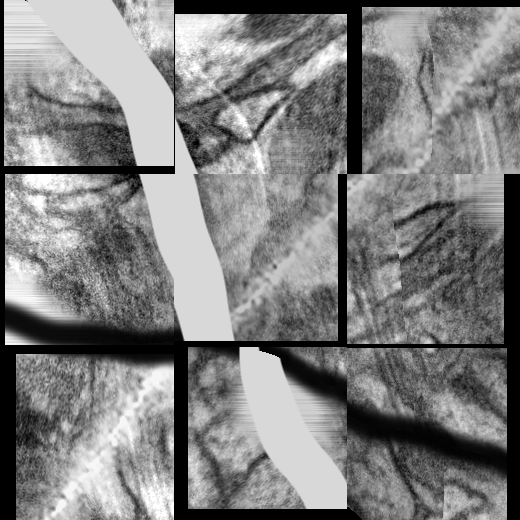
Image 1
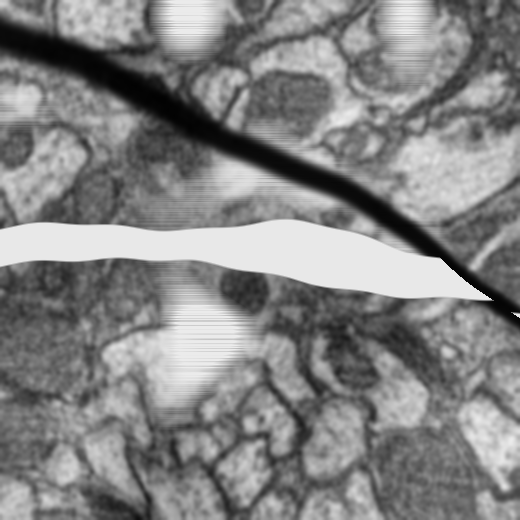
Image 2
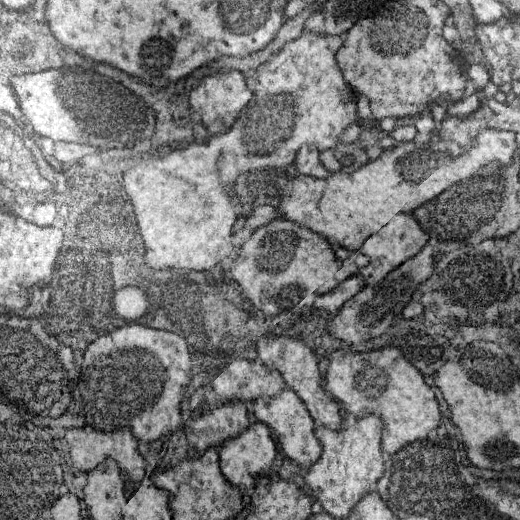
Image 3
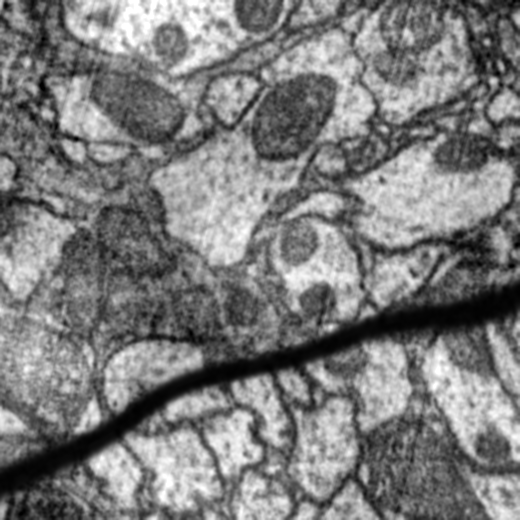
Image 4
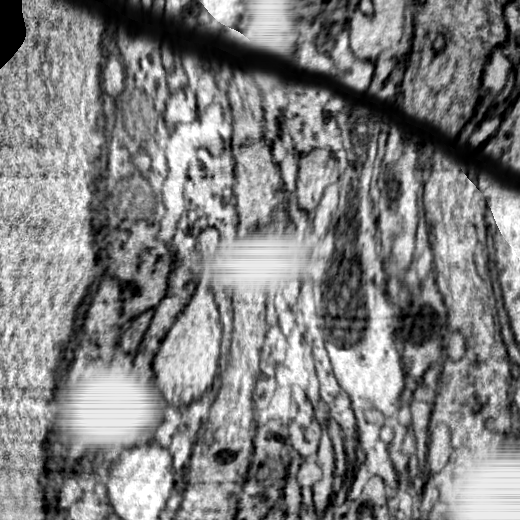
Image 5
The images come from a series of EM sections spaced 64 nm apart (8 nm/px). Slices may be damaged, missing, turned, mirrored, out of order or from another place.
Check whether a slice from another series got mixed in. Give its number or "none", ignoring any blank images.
5

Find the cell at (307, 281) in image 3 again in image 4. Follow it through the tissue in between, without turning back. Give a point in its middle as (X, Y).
(319, 270)

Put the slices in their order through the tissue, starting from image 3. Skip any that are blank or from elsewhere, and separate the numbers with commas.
3, 4, 1, 2

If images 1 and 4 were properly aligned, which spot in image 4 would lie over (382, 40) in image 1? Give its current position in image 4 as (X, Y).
(318, 56)

